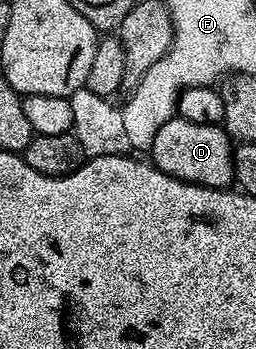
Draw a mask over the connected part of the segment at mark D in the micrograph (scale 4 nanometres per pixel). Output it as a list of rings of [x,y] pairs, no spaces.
[[[175,117],[160,125],[160,130],[156,132],[148,149],[148,155],[154,166],[174,179],[199,183],[205,187],[229,188],[235,182],[234,149],[235,144],[225,126],[196,125],[196,121],[184,121]]]

